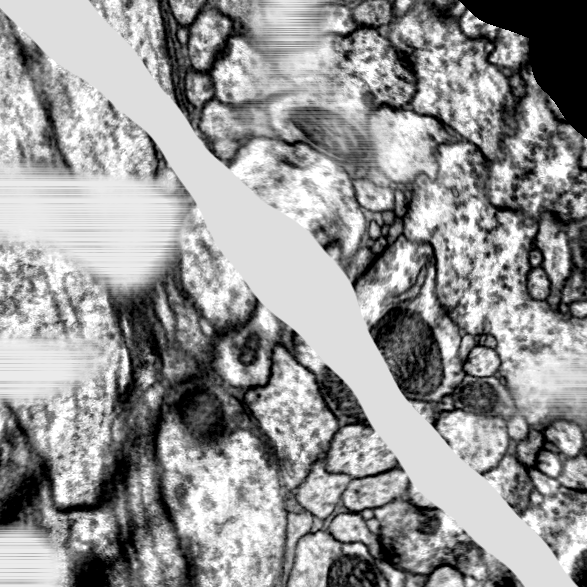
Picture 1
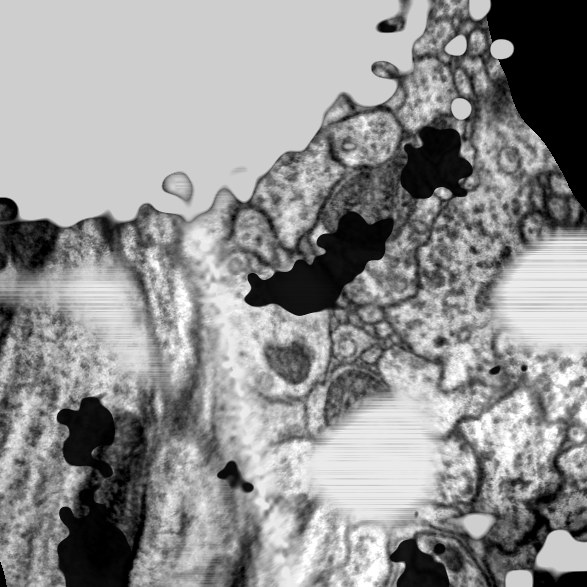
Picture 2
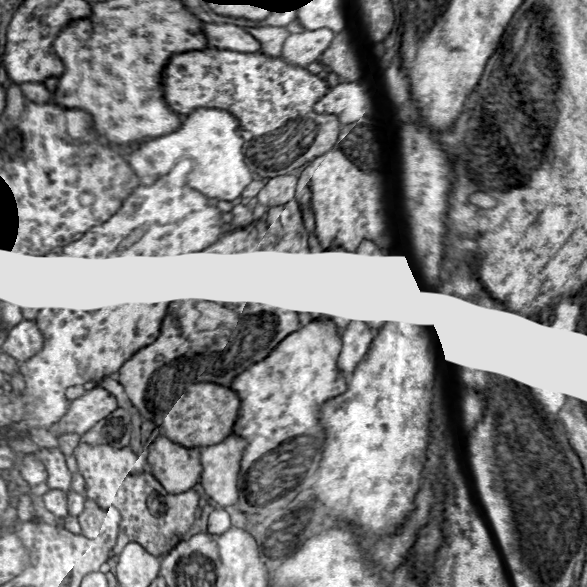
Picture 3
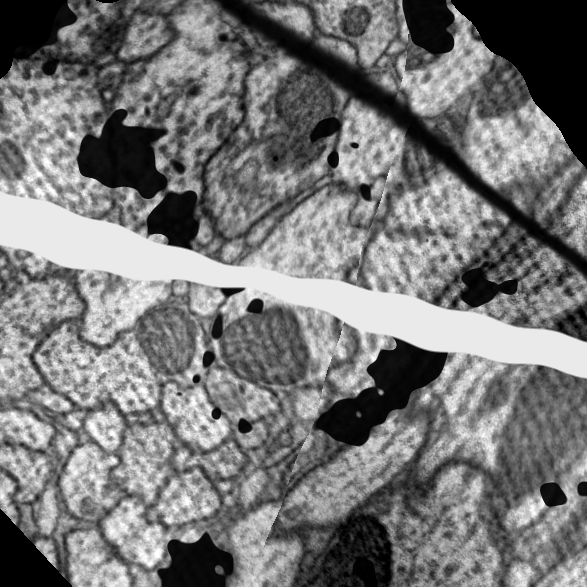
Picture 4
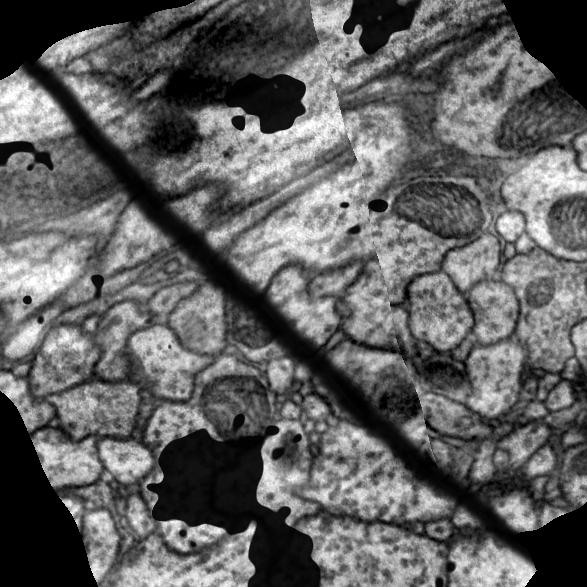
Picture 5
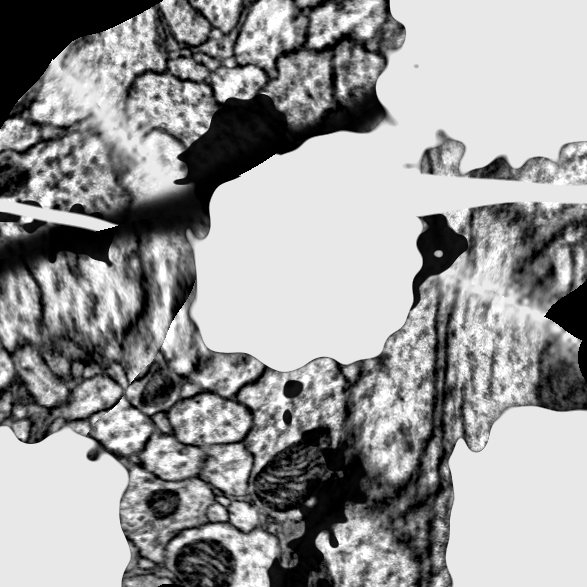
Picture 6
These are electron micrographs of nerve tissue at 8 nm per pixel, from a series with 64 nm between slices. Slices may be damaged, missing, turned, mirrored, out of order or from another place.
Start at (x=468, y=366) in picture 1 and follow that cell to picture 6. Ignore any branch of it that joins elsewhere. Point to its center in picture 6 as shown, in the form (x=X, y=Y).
(x=96, y=395)

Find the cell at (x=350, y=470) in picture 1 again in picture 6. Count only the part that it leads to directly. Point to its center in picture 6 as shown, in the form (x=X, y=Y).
(x=205, y=422)

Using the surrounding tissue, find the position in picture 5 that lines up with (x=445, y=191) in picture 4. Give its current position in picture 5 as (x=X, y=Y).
(x=390, y=167)

